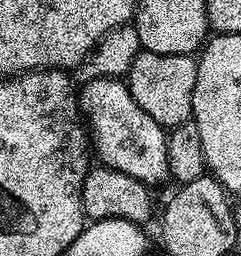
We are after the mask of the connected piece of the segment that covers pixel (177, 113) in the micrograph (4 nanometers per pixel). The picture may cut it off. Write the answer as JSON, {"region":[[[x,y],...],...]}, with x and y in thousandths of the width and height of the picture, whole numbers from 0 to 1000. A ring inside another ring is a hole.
{"region":[[[585,195],[539,254],[523,328],[556,395],[589,410],[589,426],[606,426],[606,441],[622,441],[664,496],[710,504],[793,469],[817,301],[813,230],[793,215],[660,215]]]}

